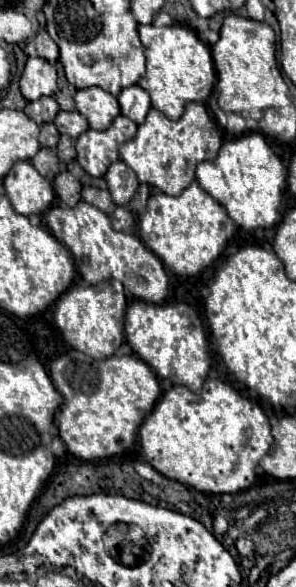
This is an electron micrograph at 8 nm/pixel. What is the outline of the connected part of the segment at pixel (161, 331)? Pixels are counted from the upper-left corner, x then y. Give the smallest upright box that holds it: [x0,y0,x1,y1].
[126,300,210,392]

